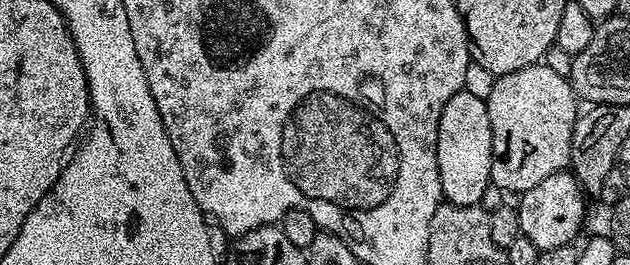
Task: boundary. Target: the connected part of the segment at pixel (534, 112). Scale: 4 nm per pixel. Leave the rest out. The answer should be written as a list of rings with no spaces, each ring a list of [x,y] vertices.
[[[546,62],[513,70],[513,74],[496,76],[493,94],[489,94],[486,100],[489,126],[493,130],[493,150],[497,150],[497,162],[491,164],[543,164],[547,132],[563,132],[563,83],[567,79],[568,77],[549,70]]]

